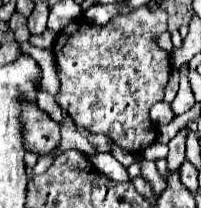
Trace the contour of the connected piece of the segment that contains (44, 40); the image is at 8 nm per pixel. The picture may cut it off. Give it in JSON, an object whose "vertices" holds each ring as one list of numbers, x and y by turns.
{"vertices":[[46,29,46,35,30,35,29,43,39,48,51,50,56,36,58,36,58,34,52,30]]}

